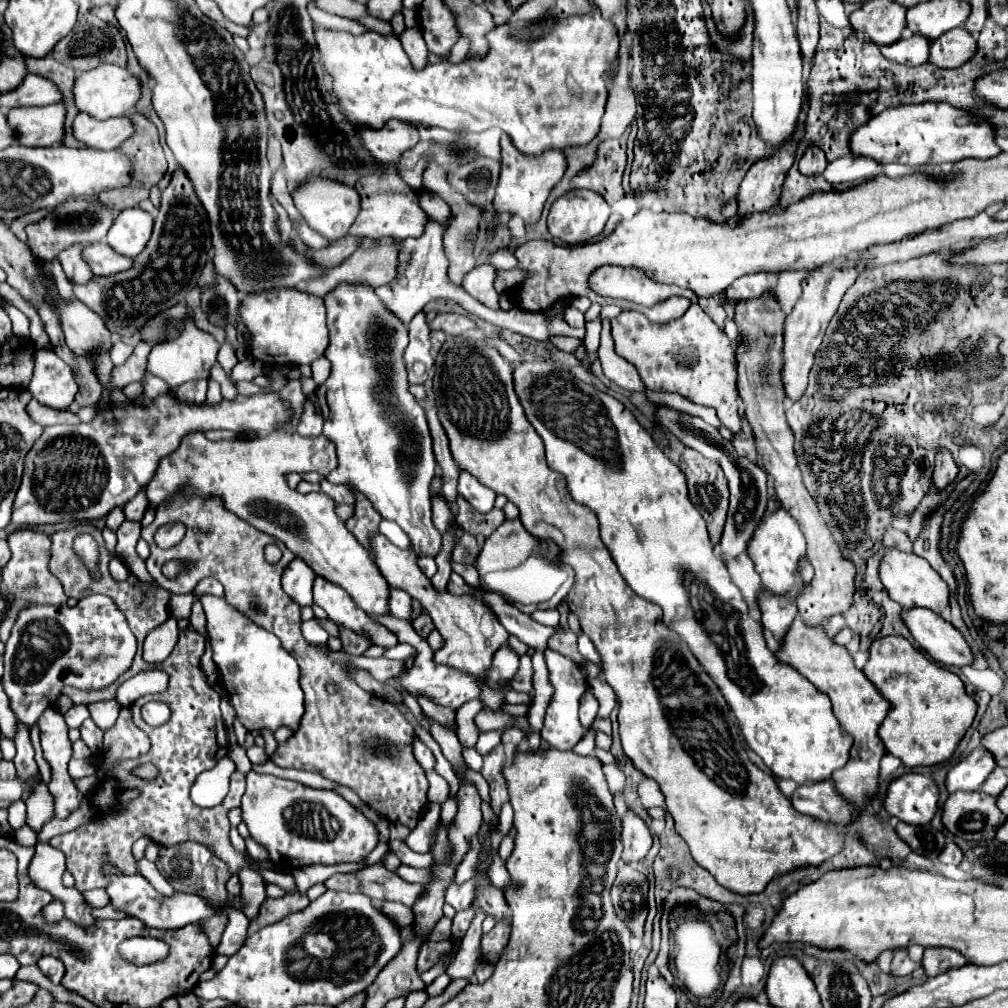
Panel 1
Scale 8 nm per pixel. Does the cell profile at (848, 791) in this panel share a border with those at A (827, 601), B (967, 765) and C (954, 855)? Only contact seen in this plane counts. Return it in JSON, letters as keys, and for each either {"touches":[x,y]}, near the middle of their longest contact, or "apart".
{"A":{"touches":[807,624]},"B":"apart","C":"apart"}

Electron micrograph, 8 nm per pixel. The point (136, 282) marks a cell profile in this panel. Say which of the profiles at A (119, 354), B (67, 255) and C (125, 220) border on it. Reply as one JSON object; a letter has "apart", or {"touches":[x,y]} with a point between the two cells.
{"A":{"touches":[125,341]},"B":{"touches":[83,283]},"C":{"touches":[149,237]}}

